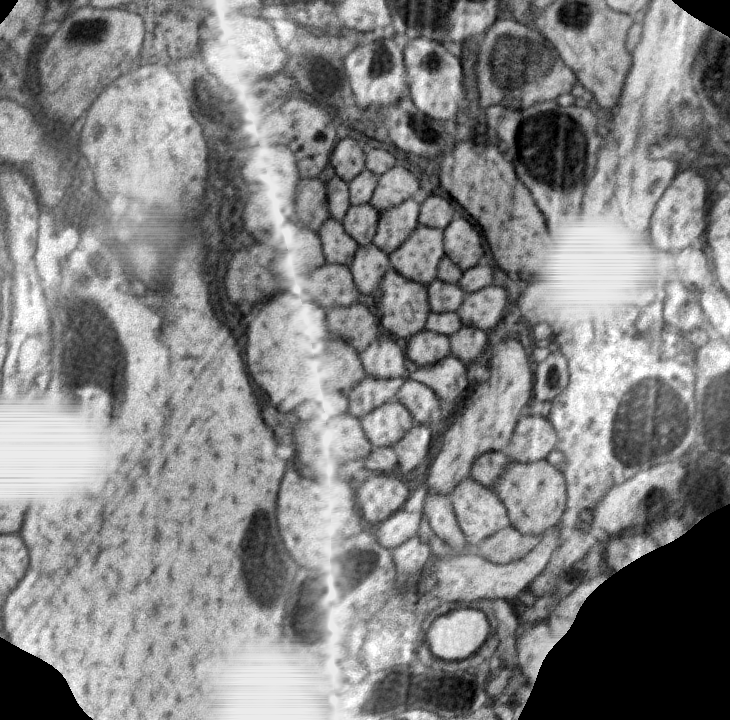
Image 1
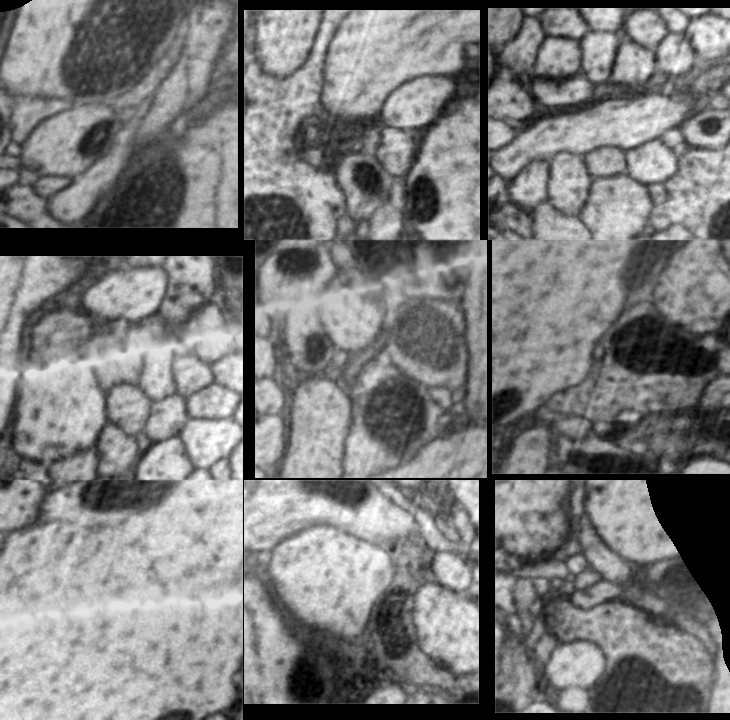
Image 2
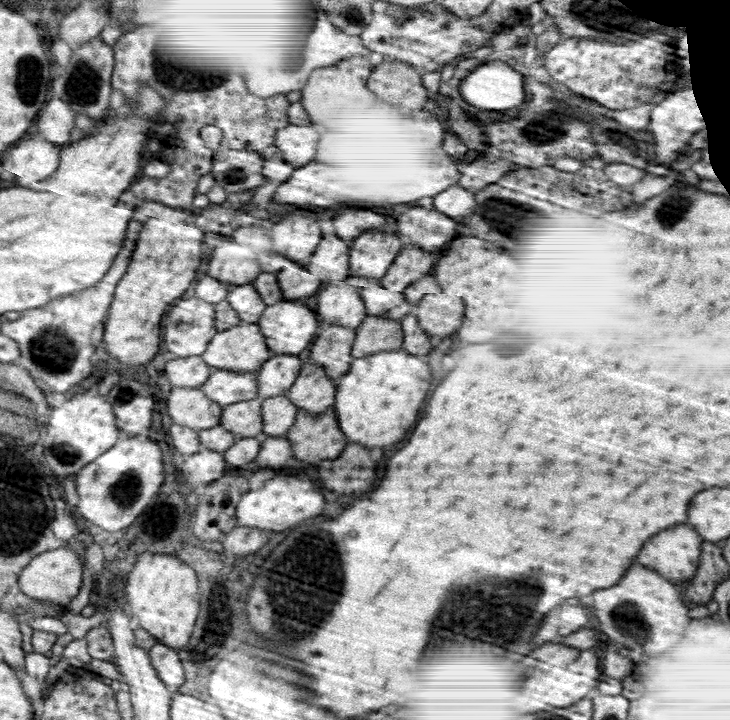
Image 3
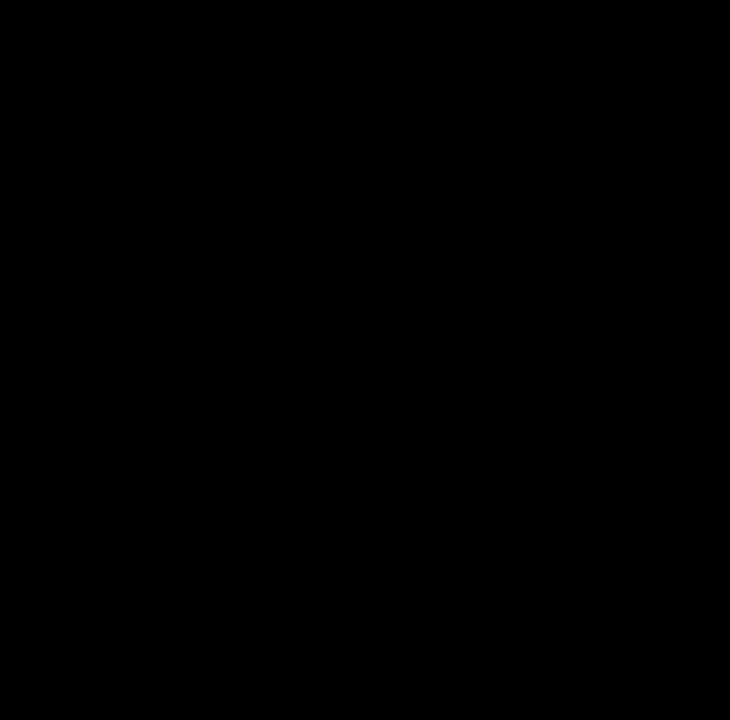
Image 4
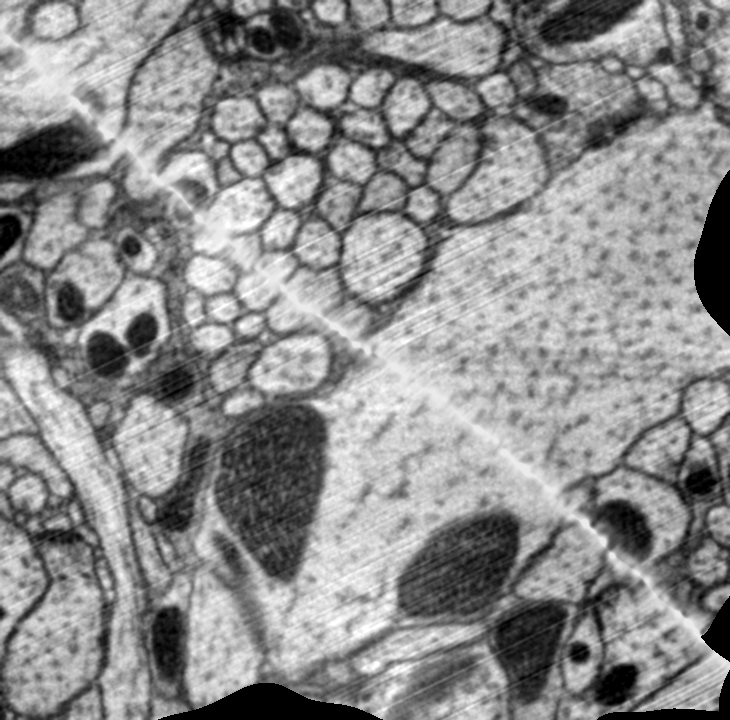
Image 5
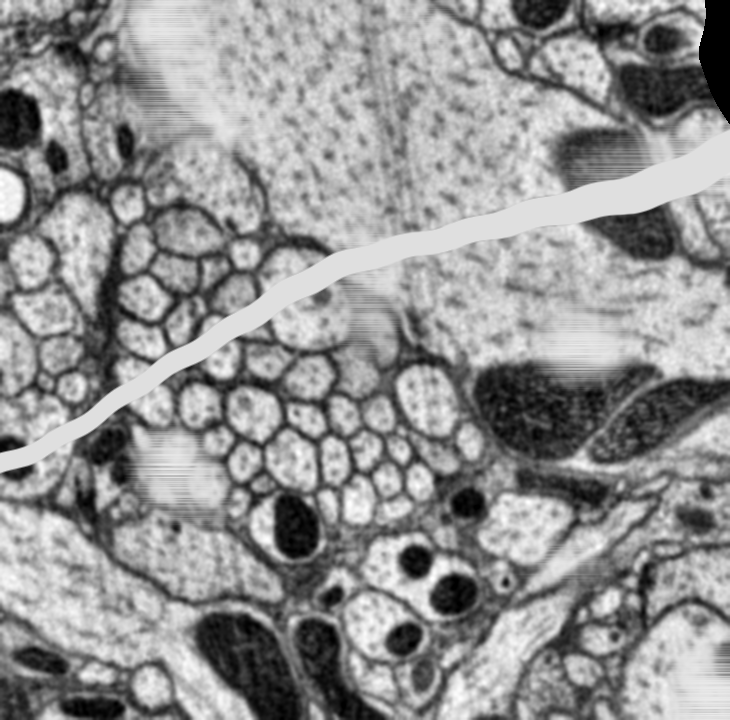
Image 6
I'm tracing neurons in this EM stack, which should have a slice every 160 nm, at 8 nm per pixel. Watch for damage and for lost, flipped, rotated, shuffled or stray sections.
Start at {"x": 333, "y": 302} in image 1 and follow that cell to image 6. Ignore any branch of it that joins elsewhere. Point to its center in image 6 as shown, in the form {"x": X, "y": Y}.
{"x": 312, "y": 377}

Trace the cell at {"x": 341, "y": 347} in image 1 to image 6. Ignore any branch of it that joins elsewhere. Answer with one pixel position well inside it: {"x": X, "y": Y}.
{"x": 238, "y": 297}

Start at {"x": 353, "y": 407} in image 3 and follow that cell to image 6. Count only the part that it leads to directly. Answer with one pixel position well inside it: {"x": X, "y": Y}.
{"x": 299, "y": 321}

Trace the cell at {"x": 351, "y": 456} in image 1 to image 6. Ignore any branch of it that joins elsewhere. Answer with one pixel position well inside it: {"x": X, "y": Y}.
{"x": 180, "y": 275}

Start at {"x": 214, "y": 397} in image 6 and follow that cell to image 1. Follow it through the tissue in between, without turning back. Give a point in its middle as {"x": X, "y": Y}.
{"x": 427, "y": 348}

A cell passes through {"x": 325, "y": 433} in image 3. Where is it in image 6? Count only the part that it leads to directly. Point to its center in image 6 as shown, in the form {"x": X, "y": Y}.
{"x": 359, "y": 375}

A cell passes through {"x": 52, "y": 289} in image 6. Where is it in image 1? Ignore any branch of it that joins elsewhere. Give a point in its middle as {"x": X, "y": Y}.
{"x": 479, "y": 513}

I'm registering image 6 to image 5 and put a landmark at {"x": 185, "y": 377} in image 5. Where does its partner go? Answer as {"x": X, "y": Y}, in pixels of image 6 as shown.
{"x": 467, "y": 506}

